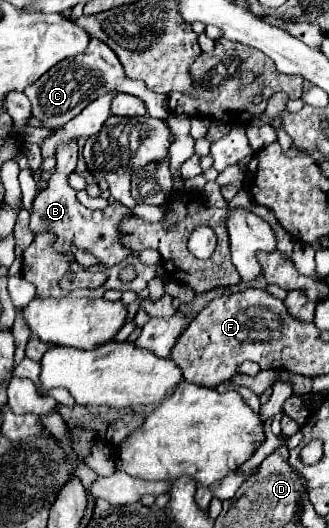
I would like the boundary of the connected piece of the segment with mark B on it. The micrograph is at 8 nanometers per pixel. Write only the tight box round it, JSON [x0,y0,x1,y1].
[29,143,133,267]

